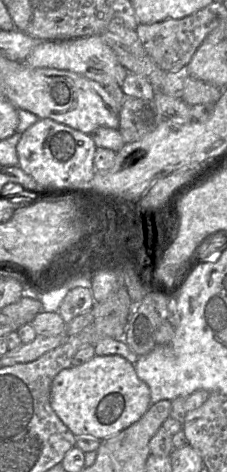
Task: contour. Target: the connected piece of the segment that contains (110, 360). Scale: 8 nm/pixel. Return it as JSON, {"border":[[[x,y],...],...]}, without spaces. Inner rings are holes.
{"border":[[[95,355],[89,361],[61,370],[52,380],[50,405],[74,436],[105,440],[138,421],[150,406],[150,390],[137,376],[134,365],[120,355]]]}

